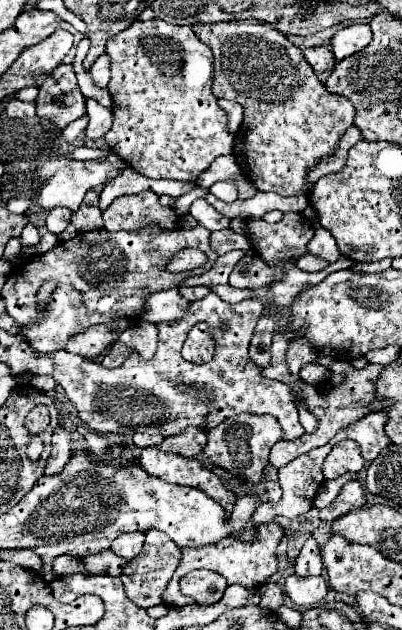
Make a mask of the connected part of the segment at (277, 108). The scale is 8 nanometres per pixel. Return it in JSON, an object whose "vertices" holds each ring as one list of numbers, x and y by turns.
{"vertices":[[228,21,228,23,210,23,210,25,194,25,192,31,198,35,198,39,202,43,206,43,212,53,214,53,214,83,212,83,212,89,214,89,214,95,216,97,224,97,224,99,232,99,236,103,240,103,244,107,244,121,238,129,238,135,236,135,236,141,234,141,234,157,242,169,242,173,246,175,248,181,252,181,256,185,258,191,274,191,278,195,308,195,312,191,312,185,306,181,306,175,310,169,314,169,314,165,318,165,322,159,334,155,336,151,336,145,340,141,340,137,346,133,346,129,354,123,354,105,350,99,342,97,342,95,332,95,326,91,326,87,320,83,320,79,314,75,312,67,308,65,308,61,304,59,302,51,284,35,280,33,278,29,274,29,270,23,262,23,262,21]]}

